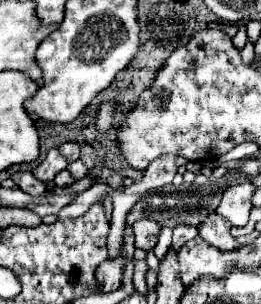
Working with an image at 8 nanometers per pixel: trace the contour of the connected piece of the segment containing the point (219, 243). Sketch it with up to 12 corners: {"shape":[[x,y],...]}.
{"shape":[[208,215],[198,225],[200,237],[224,251],[240,243],[230,235],[230,223]]}

